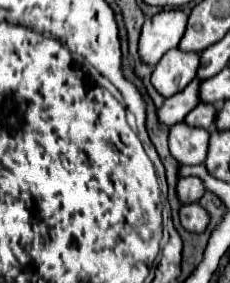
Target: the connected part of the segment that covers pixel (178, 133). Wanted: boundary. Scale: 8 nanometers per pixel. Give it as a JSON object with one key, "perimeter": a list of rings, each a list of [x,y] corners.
{"perimeter":[[[176,123],[170,127],[170,155],[178,161],[178,165],[200,165],[208,153],[208,139],[208,131]]]}

